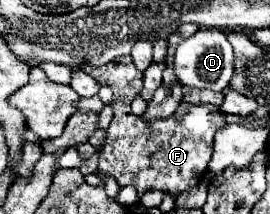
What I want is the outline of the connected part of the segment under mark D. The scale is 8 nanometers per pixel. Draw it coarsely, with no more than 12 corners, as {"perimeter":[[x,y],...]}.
{"perimeter":[[199,29],[175,51],[181,85],[223,91],[233,47]]}

